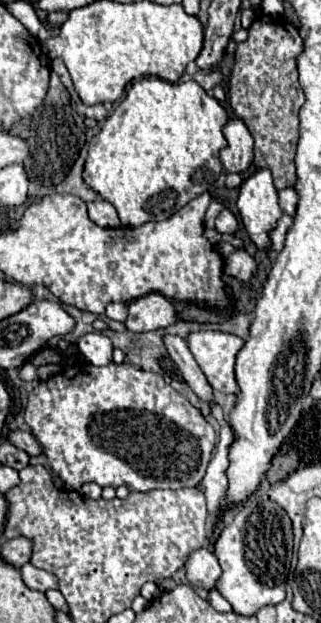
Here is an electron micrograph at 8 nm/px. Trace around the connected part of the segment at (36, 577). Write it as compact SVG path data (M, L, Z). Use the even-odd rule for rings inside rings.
M30 563L20 567L20 575L22 575L22 581L30 589L36 589L36 591L48 591L48 589L58 587L58 579L52 573L46 573L44 569L38 569L38 567L30 565Z

